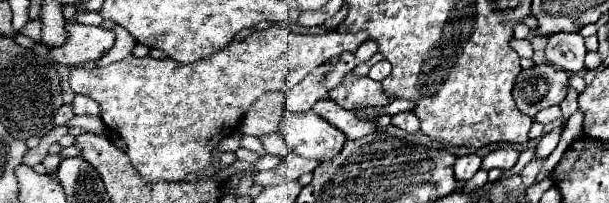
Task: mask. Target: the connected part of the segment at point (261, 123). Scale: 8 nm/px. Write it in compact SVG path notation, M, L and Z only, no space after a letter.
M272 91L272 93L264 93L252 107L250 111L244 115L244 123L242 133L244 135L266 135L266 133L274 133L280 127L280 119L282 119L282 109L286 103L286 93L282 91Z

